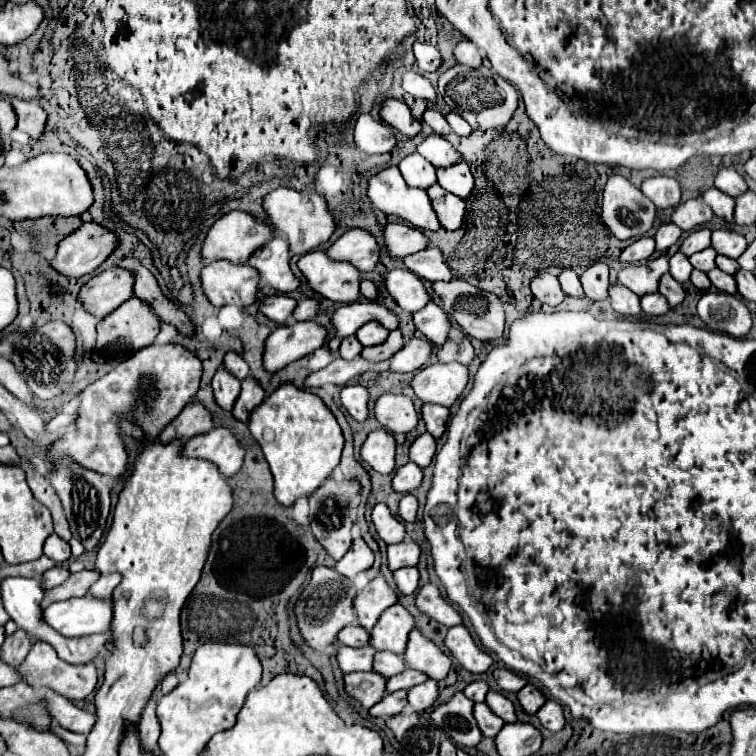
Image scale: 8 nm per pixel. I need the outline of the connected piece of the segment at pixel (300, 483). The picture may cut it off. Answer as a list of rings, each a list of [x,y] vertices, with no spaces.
[[[292,384],[280,386],[252,412],[248,428],[270,464],[274,476],[274,498],[286,508],[290,508],[298,498],[314,494],[340,464],[344,446],[342,430],[324,402],[308,390],[298,390]]]

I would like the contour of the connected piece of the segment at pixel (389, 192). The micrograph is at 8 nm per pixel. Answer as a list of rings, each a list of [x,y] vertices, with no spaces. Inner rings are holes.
[[[390,166],[368,178],[368,198],[374,208],[388,216],[398,216],[420,230],[438,230],[436,214],[432,214],[432,204],[428,202],[426,190],[410,188],[398,166]]]

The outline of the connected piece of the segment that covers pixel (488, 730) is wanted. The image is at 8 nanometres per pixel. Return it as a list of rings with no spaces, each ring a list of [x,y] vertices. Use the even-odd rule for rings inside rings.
[[[484,702],[474,704],[474,718],[476,718],[478,728],[484,738],[494,738],[500,732],[500,728],[504,726],[504,720],[498,718],[496,714],[492,714],[492,710]]]

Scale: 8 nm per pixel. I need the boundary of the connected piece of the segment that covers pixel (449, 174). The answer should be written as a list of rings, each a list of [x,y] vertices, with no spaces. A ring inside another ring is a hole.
[[[458,162],[448,168],[436,168],[436,176],[438,176],[438,184],[444,190],[448,190],[460,198],[468,198],[474,188],[474,178],[472,178],[470,166],[466,162]]]

